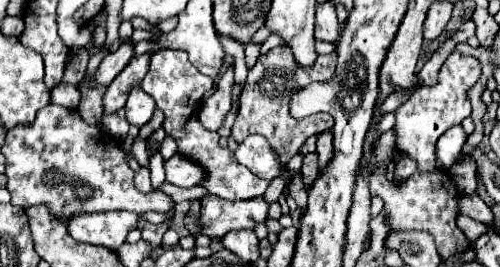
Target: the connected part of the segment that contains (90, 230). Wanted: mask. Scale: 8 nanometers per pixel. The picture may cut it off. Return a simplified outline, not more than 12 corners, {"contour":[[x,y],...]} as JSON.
{"contour":[[129,211],[81,213],[67,223],[81,243],[117,251],[137,227]]}

